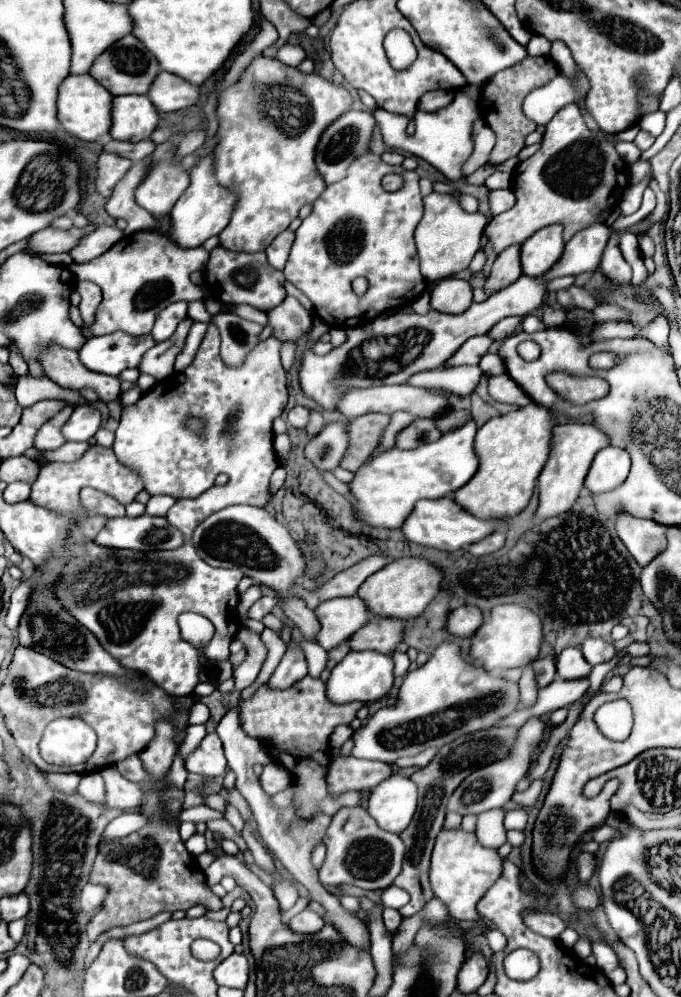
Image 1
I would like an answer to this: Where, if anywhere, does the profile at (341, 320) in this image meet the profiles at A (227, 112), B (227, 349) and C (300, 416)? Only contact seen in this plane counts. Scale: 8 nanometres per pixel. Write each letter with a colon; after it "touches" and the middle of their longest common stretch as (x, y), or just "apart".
A: touches (319, 195)
B: apart
C: apart

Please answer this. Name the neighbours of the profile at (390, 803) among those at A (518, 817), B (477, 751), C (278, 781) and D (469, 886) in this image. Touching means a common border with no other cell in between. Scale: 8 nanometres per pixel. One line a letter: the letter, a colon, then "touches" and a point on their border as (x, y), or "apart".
A: apart
B: touches (416, 804)
C: apart
D: apart

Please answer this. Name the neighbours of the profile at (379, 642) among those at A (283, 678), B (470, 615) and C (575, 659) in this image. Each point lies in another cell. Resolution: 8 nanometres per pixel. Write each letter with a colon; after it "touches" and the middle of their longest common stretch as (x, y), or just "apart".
A: apart
B: apart
C: apart

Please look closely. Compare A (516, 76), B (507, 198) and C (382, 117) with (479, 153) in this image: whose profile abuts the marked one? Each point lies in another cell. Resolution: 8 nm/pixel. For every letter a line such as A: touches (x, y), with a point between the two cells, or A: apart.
A: touches (493, 134)
B: apart
C: touches (472, 148)

